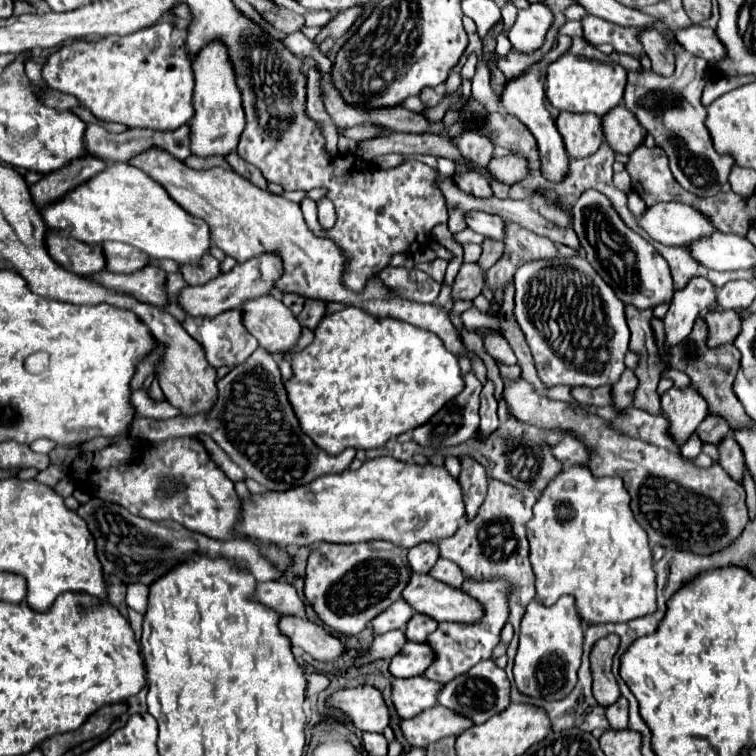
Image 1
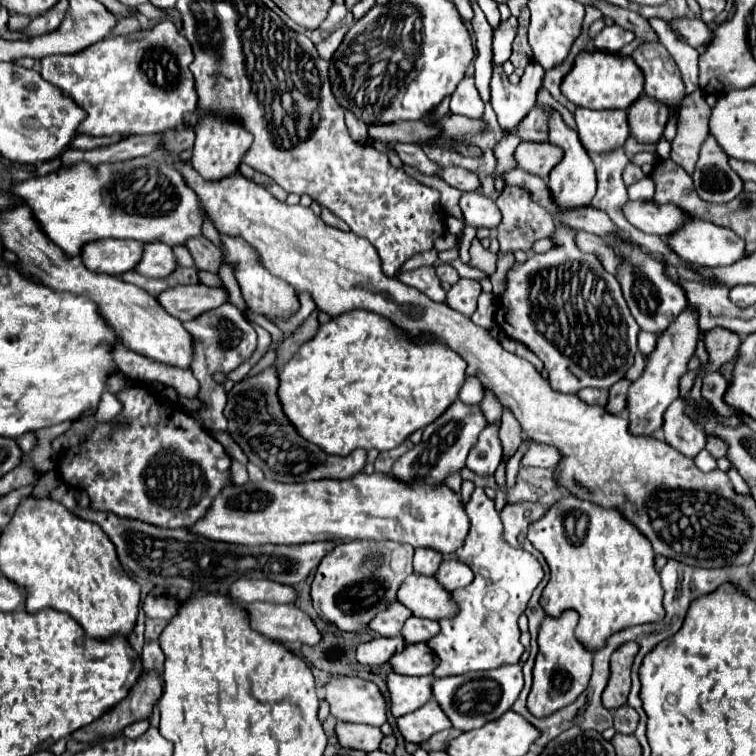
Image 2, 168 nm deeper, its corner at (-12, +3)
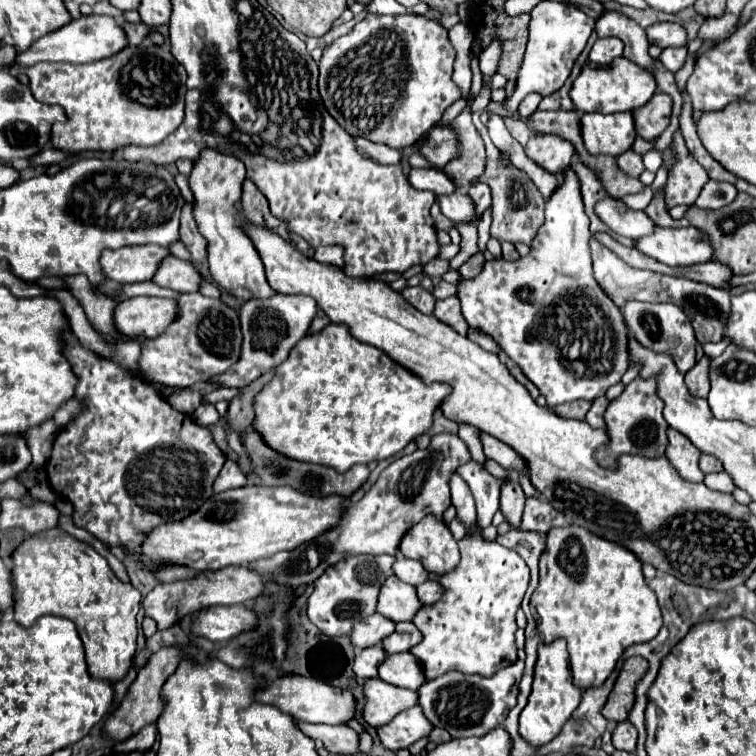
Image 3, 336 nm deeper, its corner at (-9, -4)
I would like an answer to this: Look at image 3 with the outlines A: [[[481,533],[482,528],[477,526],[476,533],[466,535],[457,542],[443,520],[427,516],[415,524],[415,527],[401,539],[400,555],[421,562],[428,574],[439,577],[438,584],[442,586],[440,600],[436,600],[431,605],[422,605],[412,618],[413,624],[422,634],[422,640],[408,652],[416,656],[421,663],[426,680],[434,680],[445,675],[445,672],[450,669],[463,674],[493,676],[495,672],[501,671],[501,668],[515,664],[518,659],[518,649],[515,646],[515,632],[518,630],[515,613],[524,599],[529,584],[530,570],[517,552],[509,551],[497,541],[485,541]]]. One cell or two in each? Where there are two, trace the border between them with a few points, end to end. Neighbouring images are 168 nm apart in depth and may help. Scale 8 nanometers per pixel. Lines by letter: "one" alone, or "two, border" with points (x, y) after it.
A: two, border (458, 542), (458, 563), (452, 571), (439, 577)

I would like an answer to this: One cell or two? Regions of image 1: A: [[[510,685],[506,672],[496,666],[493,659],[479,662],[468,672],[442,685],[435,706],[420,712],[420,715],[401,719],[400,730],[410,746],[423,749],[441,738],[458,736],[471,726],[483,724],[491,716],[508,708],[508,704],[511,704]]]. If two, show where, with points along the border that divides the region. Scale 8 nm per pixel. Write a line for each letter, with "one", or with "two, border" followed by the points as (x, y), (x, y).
A: two, border (437, 704), (441, 704), (449, 710), (463, 715), (472, 725)

